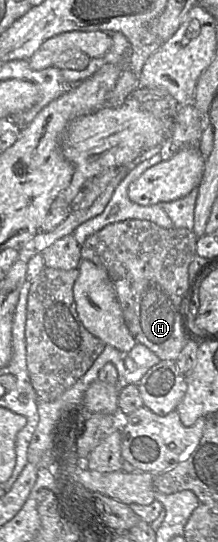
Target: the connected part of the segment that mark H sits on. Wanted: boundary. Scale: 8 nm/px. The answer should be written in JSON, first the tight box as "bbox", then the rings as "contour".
{"bbox":[80,219,197,361],"contour":[[[128,219],[109,224],[92,234],[80,249],[81,260],[89,260],[107,271],[131,335],[160,360],[175,361],[186,343],[183,307],[191,288],[188,268],[196,254],[197,240],[195,233],[189,229],[166,229],[148,220]]]}

